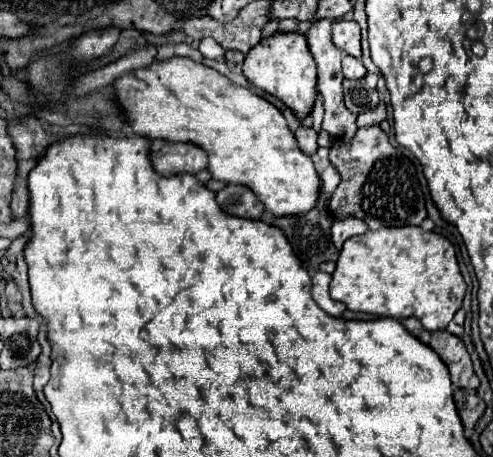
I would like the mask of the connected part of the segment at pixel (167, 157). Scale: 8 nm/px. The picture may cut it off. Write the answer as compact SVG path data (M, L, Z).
M153 140L151 164L161 176L197 174L207 168L207 154L193 144L167 144L163 140Z

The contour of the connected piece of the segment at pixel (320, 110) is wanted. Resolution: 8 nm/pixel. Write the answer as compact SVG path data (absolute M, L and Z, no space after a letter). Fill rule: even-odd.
M318 89L317 91L318 91L318 94L317 94L317 98L315 100L315 104L312 110L313 112L311 113L311 115L313 117L312 128L317 133L319 133L322 130L321 125L323 120L324 108L323 108L323 98L321 96L321 93L319 92Z

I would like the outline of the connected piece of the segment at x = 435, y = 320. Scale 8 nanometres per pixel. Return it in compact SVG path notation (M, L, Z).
M419 226L401 228L379 228L375 232L365 232L361 236L349 238L339 254L337 268L331 280L331 298L343 302L353 312L389 316L389 318L417 318L427 330L445 330L455 312L461 308L465 296L465 280L459 272L453 244L435 234L425 232Z

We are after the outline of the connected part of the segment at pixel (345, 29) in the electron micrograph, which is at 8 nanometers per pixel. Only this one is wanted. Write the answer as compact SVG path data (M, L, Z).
M337 20L333 22L333 44L347 52L349 56L361 56L361 36L355 20Z

